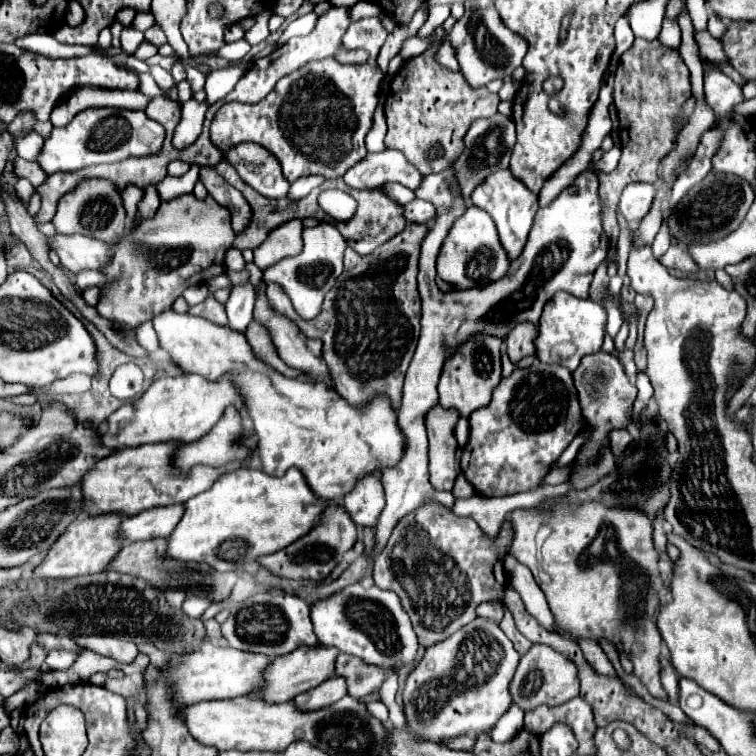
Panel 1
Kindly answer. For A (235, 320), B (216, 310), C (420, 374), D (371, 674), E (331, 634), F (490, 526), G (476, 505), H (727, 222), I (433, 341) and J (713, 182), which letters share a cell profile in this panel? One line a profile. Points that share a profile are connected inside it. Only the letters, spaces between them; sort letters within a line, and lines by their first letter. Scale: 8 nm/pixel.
A
B
C I
D
E
F G
H J

